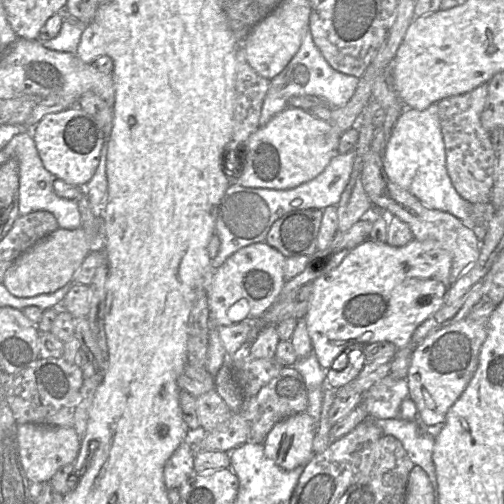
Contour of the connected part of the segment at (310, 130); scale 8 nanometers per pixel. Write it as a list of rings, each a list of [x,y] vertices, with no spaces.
[[[287,107],[276,114],[264,126],[253,132],[237,154],[240,158],[240,172],[237,183],[249,188],[287,190],[295,188],[317,177],[330,160],[338,154],[341,135],[327,121],[319,120],[309,112],[295,107]]]

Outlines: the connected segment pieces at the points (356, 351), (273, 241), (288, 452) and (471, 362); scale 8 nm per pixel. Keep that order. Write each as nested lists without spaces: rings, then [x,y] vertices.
[[[364,345],[343,351],[326,372],[326,386],[336,390],[355,379],[366,364]]]
[[[323,210],[293,211],[278,219],[271,226],[266,244],[285,258],[311,257],[317,249],[317,237]]]
[[[305,411],[294,414],[273,426],[263,442],[264,453],[279,468],[290,471],[313,457],[314,437],[312,417]]]
[[[465,317],[431,333],[415,346],[406,380],[408,397],[415,403],[420,422],[429,426],[444,423],[447,411],[464,391],[477,368],[485,338],[485,325]]]

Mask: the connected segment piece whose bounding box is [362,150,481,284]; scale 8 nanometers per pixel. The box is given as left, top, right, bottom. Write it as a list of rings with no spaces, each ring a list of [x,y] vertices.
[[[369,150],[364,159],[362,183],[370,202],[389,216],[396,216],[405,222],[418,241],[435,241],[451,255],[450,284],[454,283],[480,255],[480,241],[473,230],[464,226],[456,217],[421,204],[407,191],[391,183],[383,171],[382,154]]]

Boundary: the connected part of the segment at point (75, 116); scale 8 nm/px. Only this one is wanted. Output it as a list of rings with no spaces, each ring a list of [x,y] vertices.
[[[78,105],[45,115],[31,135],[44,168],[57,179],[78,187],[85,187],[93,177],[106,140],[97,120]]]

